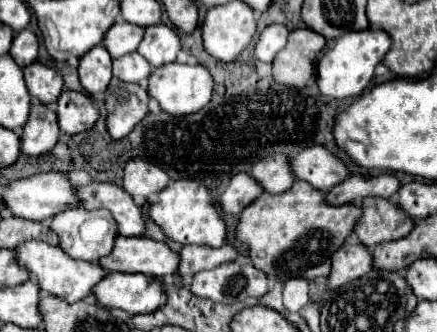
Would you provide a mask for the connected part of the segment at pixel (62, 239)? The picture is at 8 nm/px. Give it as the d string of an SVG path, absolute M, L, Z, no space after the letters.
M71 208L65 212L59 212L49 220L49 228L55 230L59 236L59 248L75 258L75 260L85 260L85 262L95 262L101 256L107 256L107 252L113 250L113 242L117 236L117 226L113 216L107 210L83 210L83 208Z

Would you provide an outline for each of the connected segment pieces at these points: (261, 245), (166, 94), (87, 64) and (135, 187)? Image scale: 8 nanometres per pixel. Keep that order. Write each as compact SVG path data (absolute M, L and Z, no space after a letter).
M299 180L283 194L261 194L253 200L239 216L235 240L247 246L251 264L267 276L273 274L279 282L297 276L315 280L329 274L333 252L345 242L357 220L359 208L355 204L329 206L323 192Z
M167 64L163 68L155 68L149 78L149 94L159 100L161 108L173 116L185 116L199 112L213 96L213 76L205 66L189 66L189 64Z
M95 46L91 48L79 64L79 78L81 78L81 86L89 92L89 94L99 94L107 90L107 84L111 80L111 54L107 52L105 46Z
M133 158L123 164L123 182L121 188L131 196L143 196L149 198L151 194L161 192L169 182L169 176L155 164Z

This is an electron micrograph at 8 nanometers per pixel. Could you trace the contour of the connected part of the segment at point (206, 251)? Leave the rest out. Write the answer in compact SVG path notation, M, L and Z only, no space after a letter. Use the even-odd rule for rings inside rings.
M183 246L179 252L179 276L193 276L195 272L215 268L217 264L237 260L239 252L233 246L209 248L209 246Z

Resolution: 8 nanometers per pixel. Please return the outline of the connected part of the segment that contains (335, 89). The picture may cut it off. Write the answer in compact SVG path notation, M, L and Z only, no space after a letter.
M367 28L361 32L347 32L335 40L331 40L317 60L317 84L325 96L331 98L349 98L359 96L369 82L373 80L375 66L383 60L391 46L391 38L387 32L377 28Z

